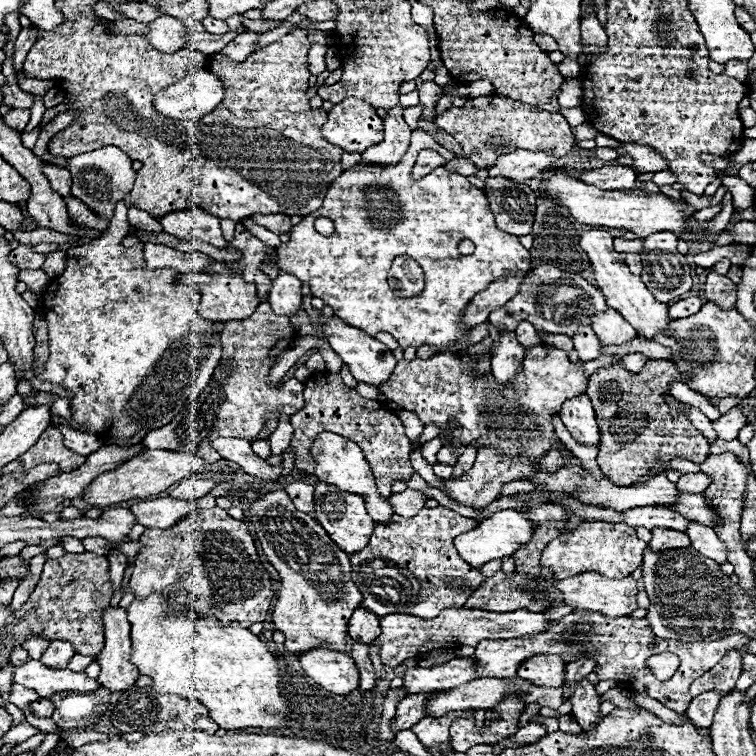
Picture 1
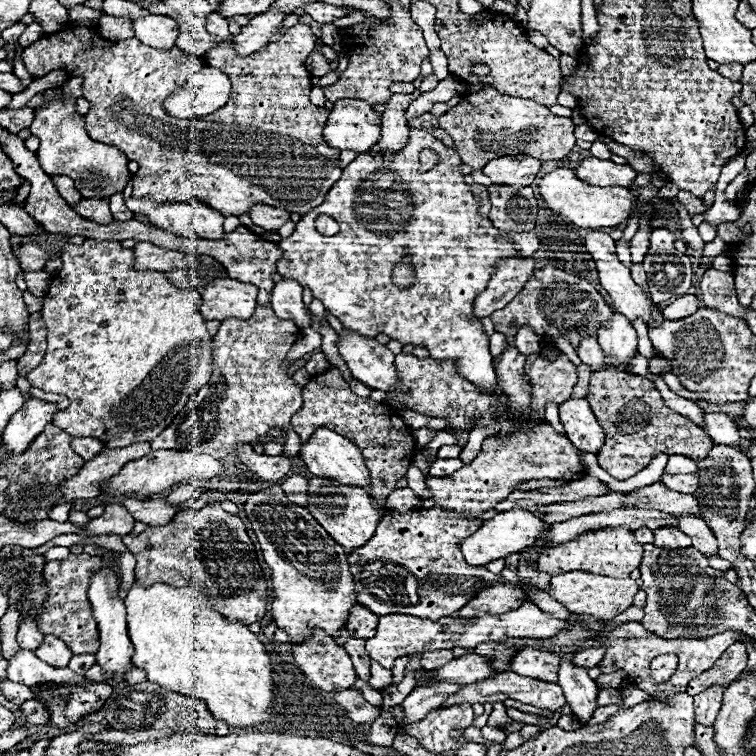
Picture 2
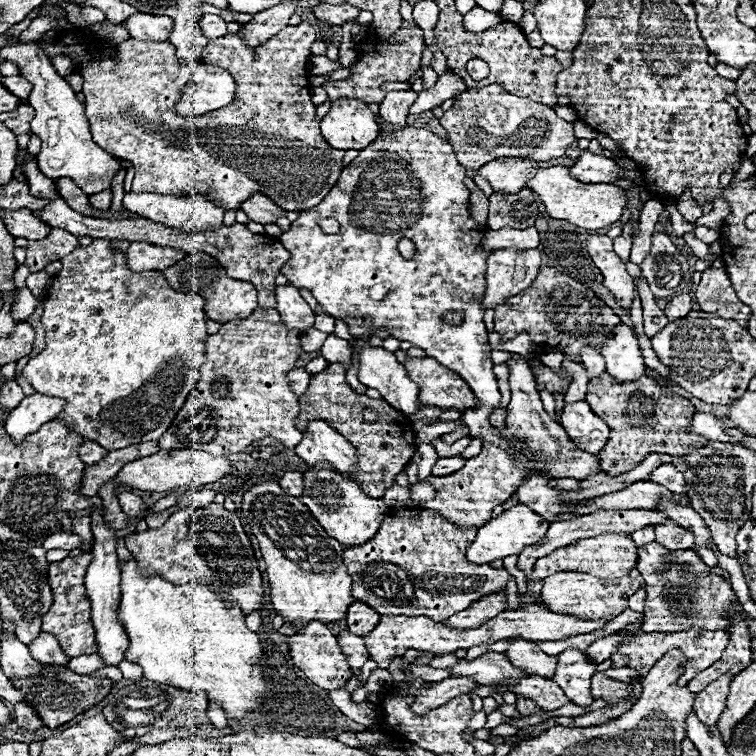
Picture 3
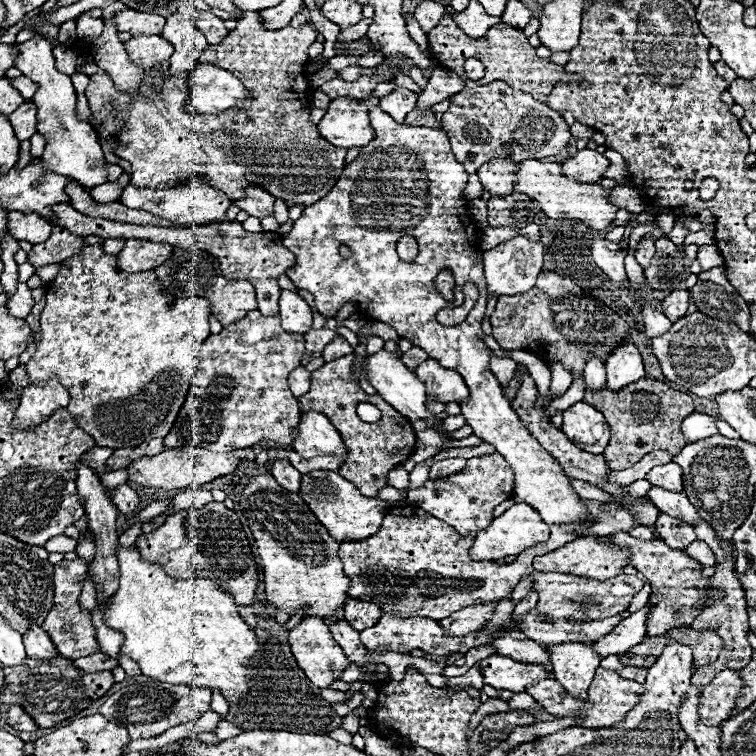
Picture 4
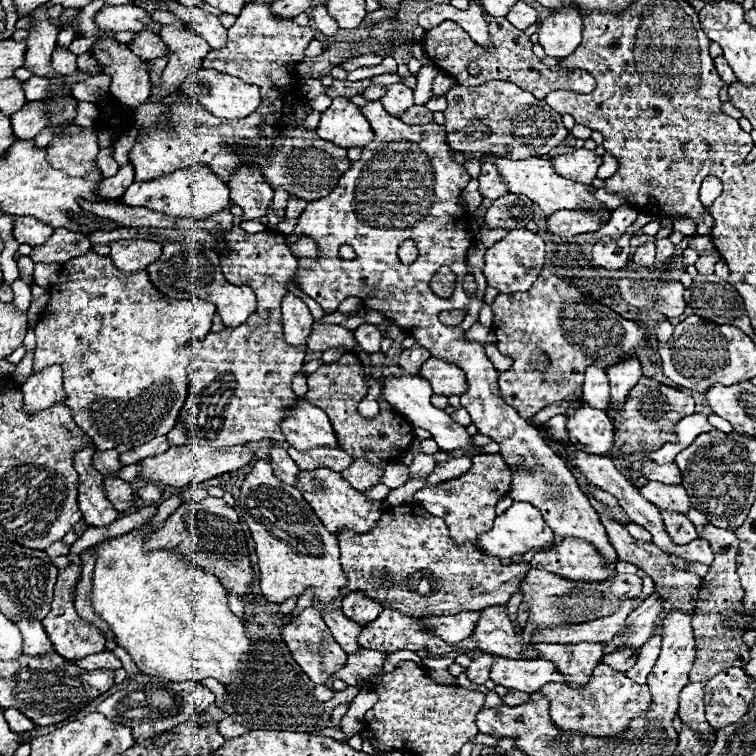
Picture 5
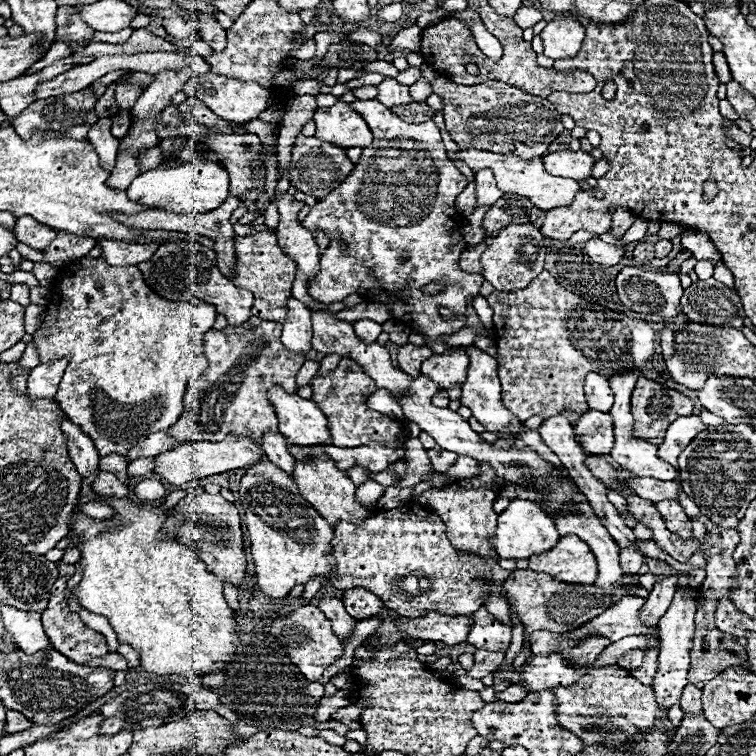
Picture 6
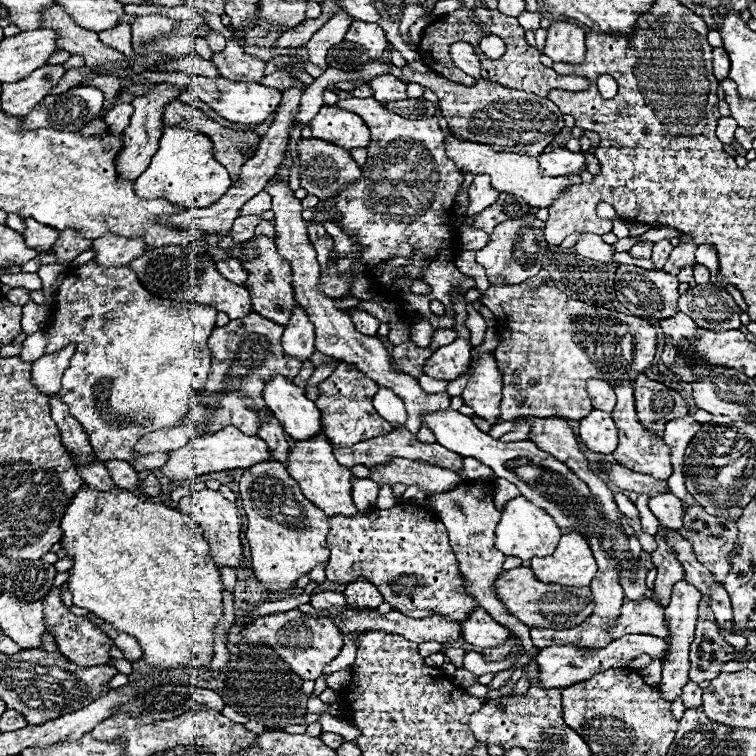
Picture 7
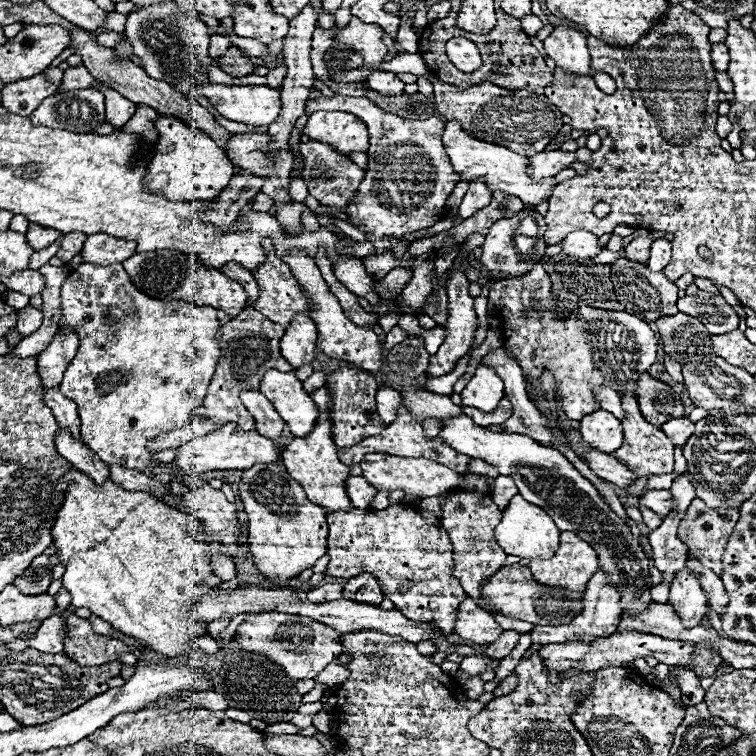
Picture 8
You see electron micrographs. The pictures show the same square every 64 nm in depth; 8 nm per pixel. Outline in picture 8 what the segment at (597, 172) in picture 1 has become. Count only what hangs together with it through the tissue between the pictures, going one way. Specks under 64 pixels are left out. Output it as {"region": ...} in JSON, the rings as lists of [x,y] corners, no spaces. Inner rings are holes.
{"region":[[[554,150],[554,152],[538,152],[538,154],[530,156],[528,160],[532,164],[532,166],[528,166],[528,174],[534,180],[542,180],[542,178],[556,176],[560,170],[568,168],[576,160],[576,156],[572,152]]]}

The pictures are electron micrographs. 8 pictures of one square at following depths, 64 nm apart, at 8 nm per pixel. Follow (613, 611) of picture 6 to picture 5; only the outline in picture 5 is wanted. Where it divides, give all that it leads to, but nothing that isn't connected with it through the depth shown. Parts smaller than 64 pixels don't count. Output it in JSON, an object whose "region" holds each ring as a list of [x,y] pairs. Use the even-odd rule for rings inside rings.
{"region":[[[626,598],[620,602],[616,612],[612,612],[610,616],[592,620],[592,622],[584,622],[578,626],[536,630],[534,642],[536,640],[538,642],[540,640],[546,640],[546,642],[610,642],[612,638],[616,638],[618,634],[628,630],[626,618],[632,612],[632,608],[636,608],[636,602],[638,602],[636,598]]]}

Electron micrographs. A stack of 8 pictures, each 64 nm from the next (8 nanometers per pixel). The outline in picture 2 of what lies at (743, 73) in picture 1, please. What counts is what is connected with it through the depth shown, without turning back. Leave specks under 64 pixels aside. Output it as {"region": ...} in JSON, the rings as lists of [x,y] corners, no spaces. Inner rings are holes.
{"region":[[[725,64],[720,65],[718,72],[720,72],[722,76],[726,76],[726,78],[738,80],[738,78],[740,78],[740,74],[742,74],[742,68],[744,68],[744,66],[741,64]]]}

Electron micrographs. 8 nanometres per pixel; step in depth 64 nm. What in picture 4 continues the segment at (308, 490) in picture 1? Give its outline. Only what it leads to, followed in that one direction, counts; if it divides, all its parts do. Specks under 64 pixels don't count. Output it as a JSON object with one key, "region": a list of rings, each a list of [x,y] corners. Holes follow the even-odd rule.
{"region":[[[276,458],[272,462],[272,476],[280,482],[280,486],[284,486],[286,490],[294,490],[298,492],[300,488],[300,472],[284,458]]]}

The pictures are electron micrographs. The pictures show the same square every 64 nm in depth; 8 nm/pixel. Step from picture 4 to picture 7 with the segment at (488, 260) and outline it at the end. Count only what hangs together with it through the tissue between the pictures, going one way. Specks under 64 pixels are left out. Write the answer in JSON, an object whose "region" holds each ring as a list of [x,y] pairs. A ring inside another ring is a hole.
{"region":[[[524,214],[522,218],[498,224],[490,234],[488,244],[476,252],[476,262],[486,268],[492,284],[520,284],[526,278],[532,278],[532,274],[538,274],[546,248],[548,244],[544,240],[544,222],[538,220],[534,214]]]}

